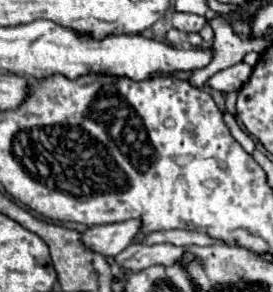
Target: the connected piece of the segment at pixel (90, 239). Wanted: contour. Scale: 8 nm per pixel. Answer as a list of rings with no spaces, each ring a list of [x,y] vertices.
[[[126,220],[116,224],[104,224],[104,226],[90,226],[84,232],[84,244],[92,250],[100,252],[102,256],[118,256],[118,252],[126,250],[136,234],[140,232],[142,222],[140,220]]]

